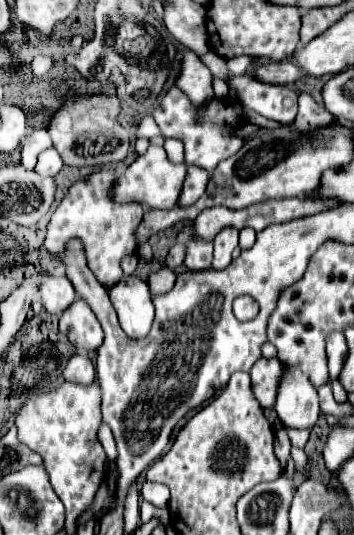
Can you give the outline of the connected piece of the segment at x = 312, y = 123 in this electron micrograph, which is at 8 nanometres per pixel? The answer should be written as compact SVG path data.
M300 93L298 105L300 105L300 111L294 121L294 127L298 131L312 131L316 127L326 127L334 123L334 115L330 115L324 107L320 107L310 93Z

